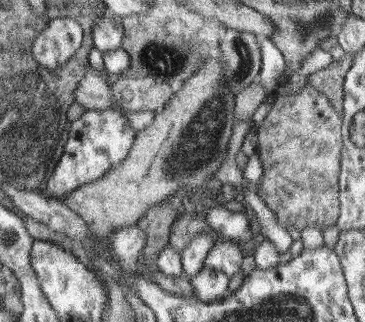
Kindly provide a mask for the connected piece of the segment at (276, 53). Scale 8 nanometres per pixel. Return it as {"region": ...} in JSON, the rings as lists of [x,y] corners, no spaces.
{"region":[[[259,37],[260,51],[262,51],[262,69],[258,75],[260,87],[266,89],[266,95],[272,91],[280,91],[277,78],[284,70],[284,60],[281,50],[273,43],[271,37]]]}

